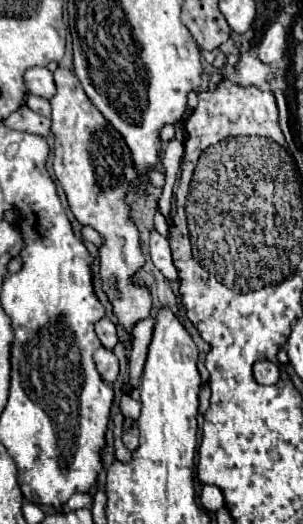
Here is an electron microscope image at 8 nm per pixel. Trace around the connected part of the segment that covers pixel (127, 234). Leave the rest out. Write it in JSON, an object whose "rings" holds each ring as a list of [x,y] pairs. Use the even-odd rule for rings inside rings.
{"rings":[[[58,68],[54,72],[54,84],[58,88],[56,96],[50,100],[50,104],[52,104],[50,120],[52,120],[52,134],[54,134],[54,174],[56,174],[56,180],[60,182],[64,194],[66,194],[66,200],[68,200],[68,206],[70,206],[74,218],[82,226],[92,226],[104,240],[98,246],[102,288],[112,304],[112,312],[118,318],[118,324],[126,332],[126,348],[132,350],[132,340],[134,340],[132,328],[136,326],[136,322],[148,318],[150,310],[152,310],[150,290],[138,282],[132,282],[136,272],[144,266],[144,256],[142,256],[142,248],[140,248],[140,234],[138,234],[134,220],[130,218],[130,206],[126,204],[126,194],[128,194],[132,182],[136,180],[138,172],[134,168],[132,154],[130,154],[124,138],[94,108],[94,104],[90,104],[90,98],[82,92],[82,86],[78,84],[78,78],[74,76],[74,72],[70,72],[68,68]]]}

